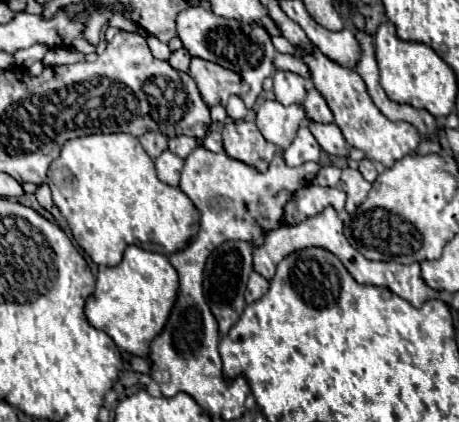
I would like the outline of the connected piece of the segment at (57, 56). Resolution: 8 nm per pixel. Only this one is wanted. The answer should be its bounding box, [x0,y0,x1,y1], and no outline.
[43,50,83,68]

